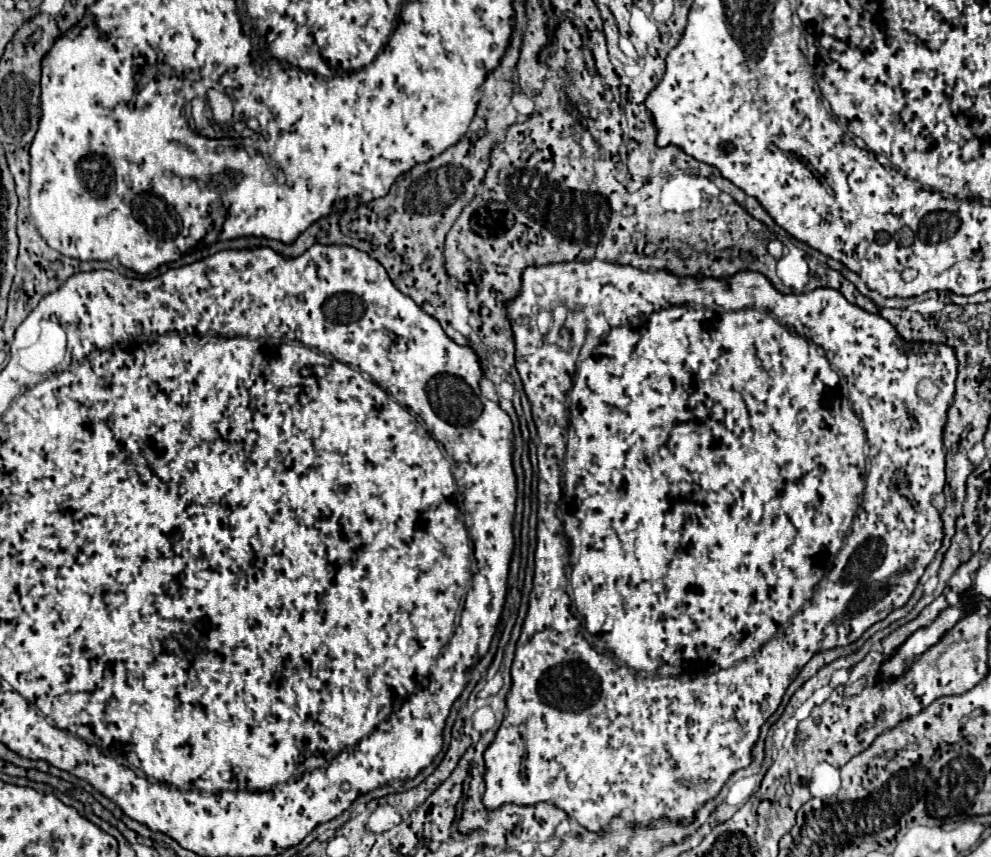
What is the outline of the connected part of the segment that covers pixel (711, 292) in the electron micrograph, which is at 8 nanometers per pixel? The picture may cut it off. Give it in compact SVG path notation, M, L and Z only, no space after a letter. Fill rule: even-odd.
M602 260L550 264L540 268L530 266L522 274L522 292L508 304L508 318L516 340L516 368L524 382L524 392L532 404L532 418L536 422L540 438L540 518L534 588L530 592L530 606L522 626L522 634L516 644L516 656L512 664L512 690L506 700L508 712L496 734L496 740L484 754L484 804L488 810L494 810L506 802L552 802L592 832L600 832L612 816L620 814L626 808L632 810L634 820L640 826L662 816L688 824L694 820L694 812L704 802L712 800L736 770L750 764L750 752L754 742L758 740L760 726L768 720L768 716L776 712L786 688L798 676L800 668L820 650L846 646L858 640L874 622L886 618L894 608L904 606L926 566L932 562L944 536L940 512L932 506L932 494L942 492L944 488L942 430L948 404L954 396L954 380L958 368L956 356L952 348L944 344L900 342L896 328L888 320L856 308L844 296L840 296L838 290L816 288L806 294L782 294L772 288L772 284L764 276L750 271L738 272L728 280L696 280L678 278L666 270L642 272ZM534 284L540 284L544 288L542 296L534 292ZM558 304L570 308L568 328L562 330L556 344L546 344L544 334L538 332L536 314L542 308L552 312ZM586 336L598 338L598 344L592 354L576 366ZM930 384L940 388L933 402L921 398L921 394L923 396L926 393L926 386ZM864 434L870 446L868 480L864 480ZM560 480L564 480L564 496L560 492ZM916 504L920 504L920 520L916 520ZM922 516L928 516L928 526L922 522ZM568 574L574 588L574 606L580 614L580 620L584 618L582 624L588 634L576 634L576 614L570 612L572 598L568 596ZM638 674L646 676L646 680L638 678ZM656 674L674 676L678 682L648 682L650 676Z

